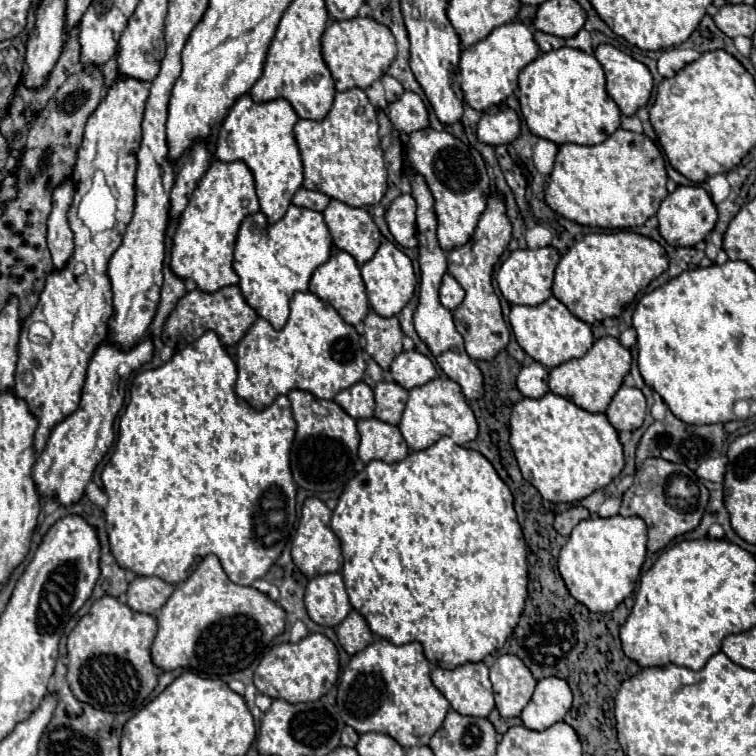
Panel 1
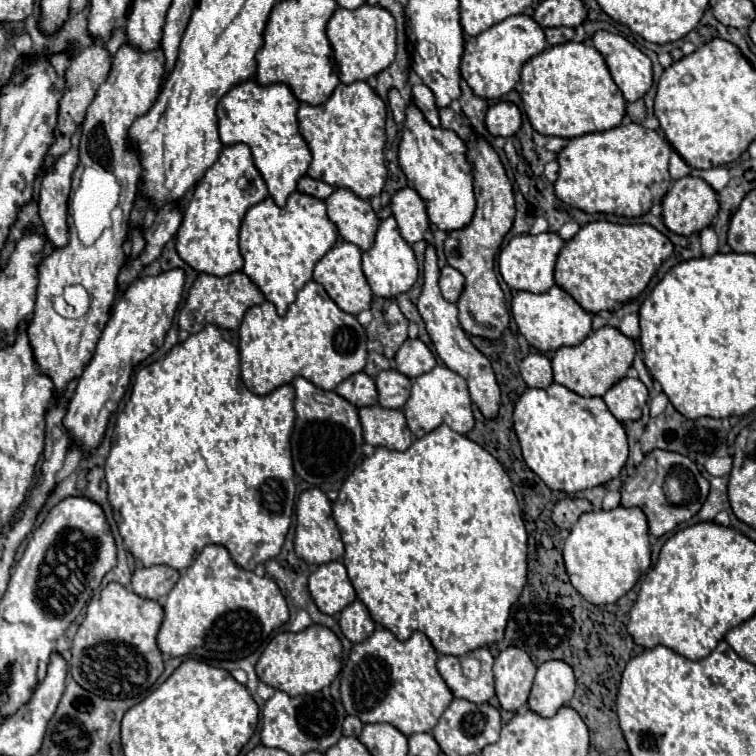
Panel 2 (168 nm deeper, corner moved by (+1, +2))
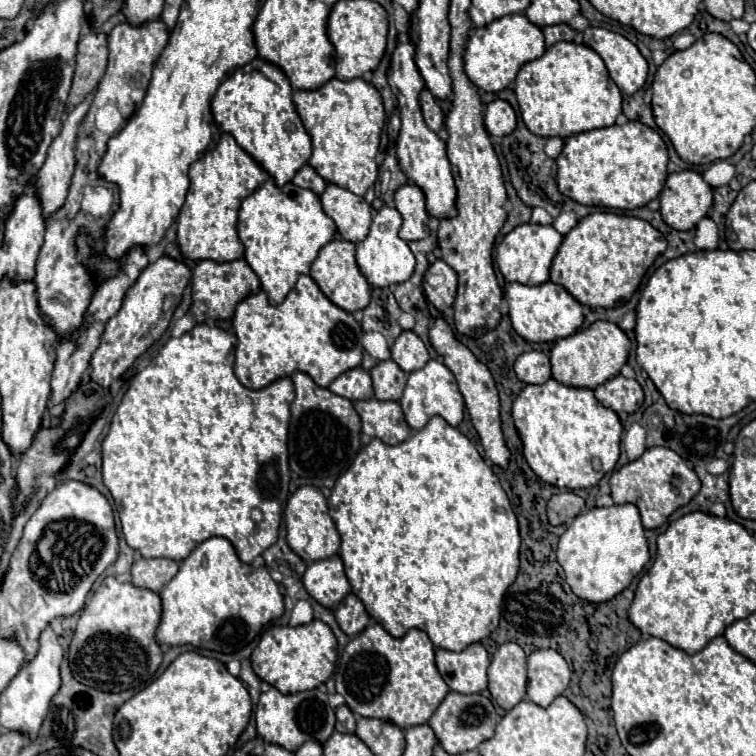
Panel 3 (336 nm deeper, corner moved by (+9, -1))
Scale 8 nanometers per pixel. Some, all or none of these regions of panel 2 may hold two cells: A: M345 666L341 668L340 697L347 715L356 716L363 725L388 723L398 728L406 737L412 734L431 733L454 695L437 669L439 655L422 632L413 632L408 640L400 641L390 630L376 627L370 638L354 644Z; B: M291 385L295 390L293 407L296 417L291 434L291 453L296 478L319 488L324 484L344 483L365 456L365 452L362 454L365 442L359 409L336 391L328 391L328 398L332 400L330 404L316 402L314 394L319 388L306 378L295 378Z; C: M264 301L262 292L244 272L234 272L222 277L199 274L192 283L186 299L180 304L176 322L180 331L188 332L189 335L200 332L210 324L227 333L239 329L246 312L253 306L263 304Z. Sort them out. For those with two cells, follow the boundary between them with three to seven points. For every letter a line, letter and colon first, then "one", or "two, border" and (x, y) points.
A: one
B: one
C: one

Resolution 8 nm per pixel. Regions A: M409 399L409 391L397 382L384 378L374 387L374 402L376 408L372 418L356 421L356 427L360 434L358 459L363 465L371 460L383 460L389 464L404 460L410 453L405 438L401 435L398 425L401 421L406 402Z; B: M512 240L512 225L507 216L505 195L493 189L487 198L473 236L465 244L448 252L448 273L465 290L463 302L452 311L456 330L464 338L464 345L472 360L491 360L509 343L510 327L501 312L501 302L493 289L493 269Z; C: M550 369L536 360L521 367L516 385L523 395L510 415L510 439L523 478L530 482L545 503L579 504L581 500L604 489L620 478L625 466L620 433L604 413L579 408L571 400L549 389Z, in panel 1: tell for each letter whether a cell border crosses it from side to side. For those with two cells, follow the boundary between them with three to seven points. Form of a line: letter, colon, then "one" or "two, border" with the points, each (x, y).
A: two, border (374, 414), (384, 421), (397, 425)
B: one
C: two, border (550, 391), (547, 391), (540, 397), (523, 397)

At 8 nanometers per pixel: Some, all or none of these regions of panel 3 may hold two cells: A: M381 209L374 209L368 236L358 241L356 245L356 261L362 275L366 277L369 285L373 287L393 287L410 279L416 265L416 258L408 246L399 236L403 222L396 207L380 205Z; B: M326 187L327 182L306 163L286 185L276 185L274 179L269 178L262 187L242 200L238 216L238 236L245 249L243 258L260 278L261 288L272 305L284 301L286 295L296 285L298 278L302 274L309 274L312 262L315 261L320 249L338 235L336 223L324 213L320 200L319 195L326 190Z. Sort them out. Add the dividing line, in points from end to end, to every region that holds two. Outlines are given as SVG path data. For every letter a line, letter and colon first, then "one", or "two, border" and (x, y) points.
A: one
B: two, border (291, 183), (303, 188), (309, 188), (318, 195)

